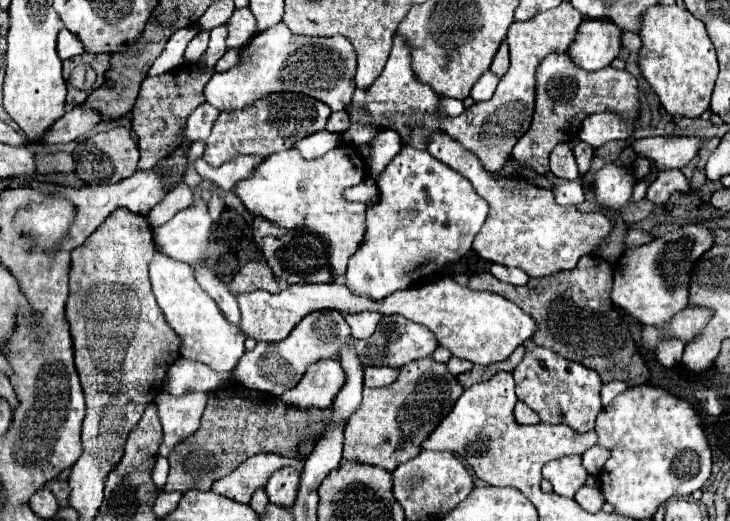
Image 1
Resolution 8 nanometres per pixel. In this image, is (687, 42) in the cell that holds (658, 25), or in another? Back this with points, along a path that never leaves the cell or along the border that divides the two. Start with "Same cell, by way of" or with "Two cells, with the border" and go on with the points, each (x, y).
Same cell, by way of (673, 29)

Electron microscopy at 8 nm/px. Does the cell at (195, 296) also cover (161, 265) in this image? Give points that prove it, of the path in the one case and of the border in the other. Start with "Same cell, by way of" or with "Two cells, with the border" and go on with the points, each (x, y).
Same cell, by way of (191, 295)

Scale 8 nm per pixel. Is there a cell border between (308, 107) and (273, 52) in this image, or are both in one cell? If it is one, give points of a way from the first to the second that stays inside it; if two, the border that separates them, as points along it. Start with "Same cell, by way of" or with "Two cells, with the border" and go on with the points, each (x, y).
Two cells, with the border (221, 111), (241, 110), (255, 104), (258, 100), (270, 94), (280, 92), (305, 94), (327, 104), (333, 111)

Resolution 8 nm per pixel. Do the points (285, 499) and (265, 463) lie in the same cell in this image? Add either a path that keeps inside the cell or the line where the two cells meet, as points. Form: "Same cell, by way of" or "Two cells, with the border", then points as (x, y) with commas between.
Two cells, with the border (265, 489), (268, 480), (280, 468), (292, 467), (301, 473)

